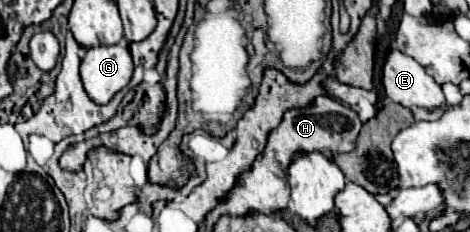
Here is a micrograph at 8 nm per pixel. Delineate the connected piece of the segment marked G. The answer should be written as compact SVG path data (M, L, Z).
M124 44L88 48L80 64L82 84L88 96L98 104L106 104L122 90L130 82L132 70L132 56Z

